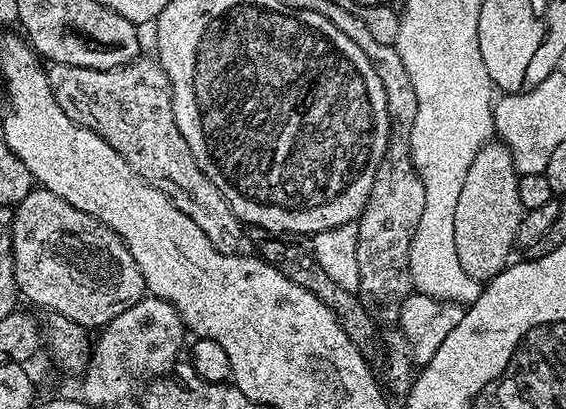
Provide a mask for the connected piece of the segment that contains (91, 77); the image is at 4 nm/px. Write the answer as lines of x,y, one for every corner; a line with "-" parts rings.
142,56
129,62
127,66
117,66
107,70
54,64
49,67
48,73
50,84
54,87
56,104
64,108
66,115
76,125
94,130
96,136
112,144
112,148
120,152
123,160
149,186
164,192
164,196
168,196
168,200
172,200
172,204
180,208
180,212
184,212
184,216
188,216
192,224
200,228
200,232
204,232
204,236
217,250
225,254
241,254
247,249
248,241
244,233
244,223
235,216
232,208
228,208
216,184
212,184
212,180
204,176
204,172
196,164
196,156
192,156
192,148
188,148
188,140
184,140
184,136
180,136
180,128
176,128
176,116
172,108
172,88
164,68
158,61
153,57

